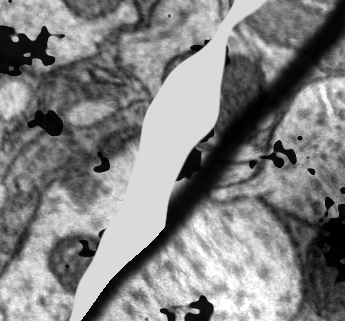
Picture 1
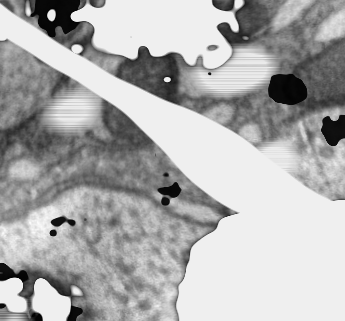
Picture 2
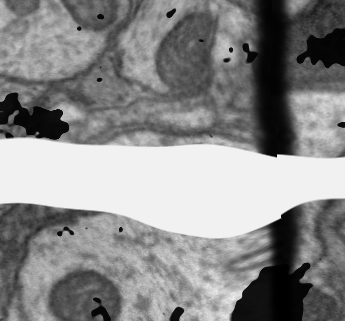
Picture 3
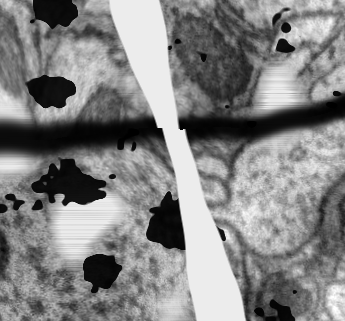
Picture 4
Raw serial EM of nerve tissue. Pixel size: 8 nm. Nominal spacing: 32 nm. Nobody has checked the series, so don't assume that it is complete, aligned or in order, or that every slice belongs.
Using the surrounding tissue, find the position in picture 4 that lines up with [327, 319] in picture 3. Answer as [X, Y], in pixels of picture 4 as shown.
[302, 314]

